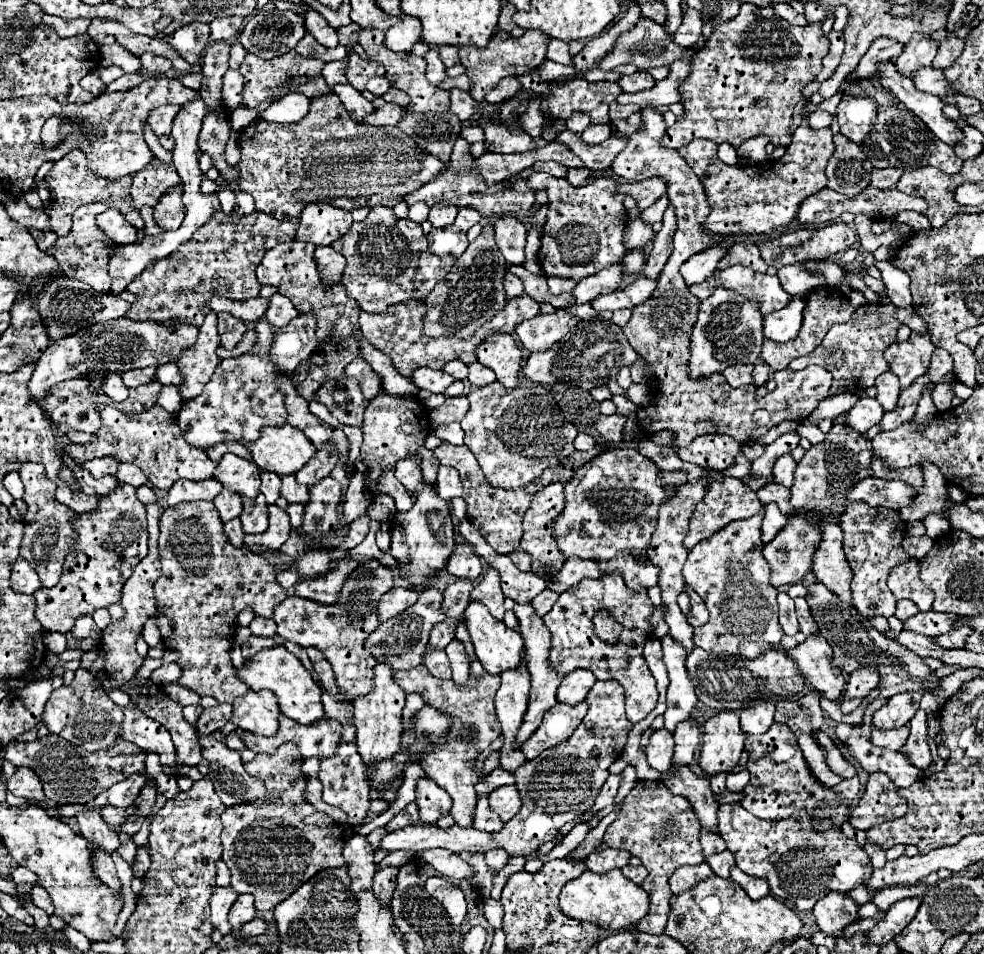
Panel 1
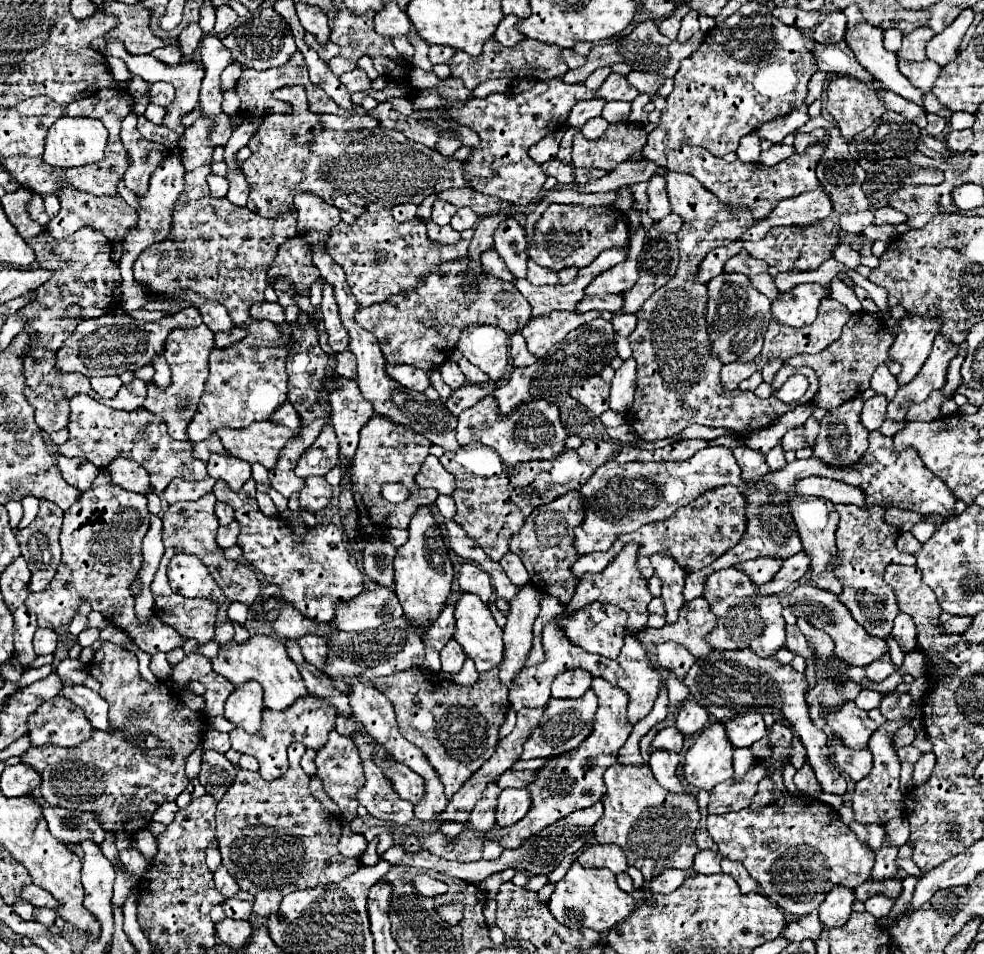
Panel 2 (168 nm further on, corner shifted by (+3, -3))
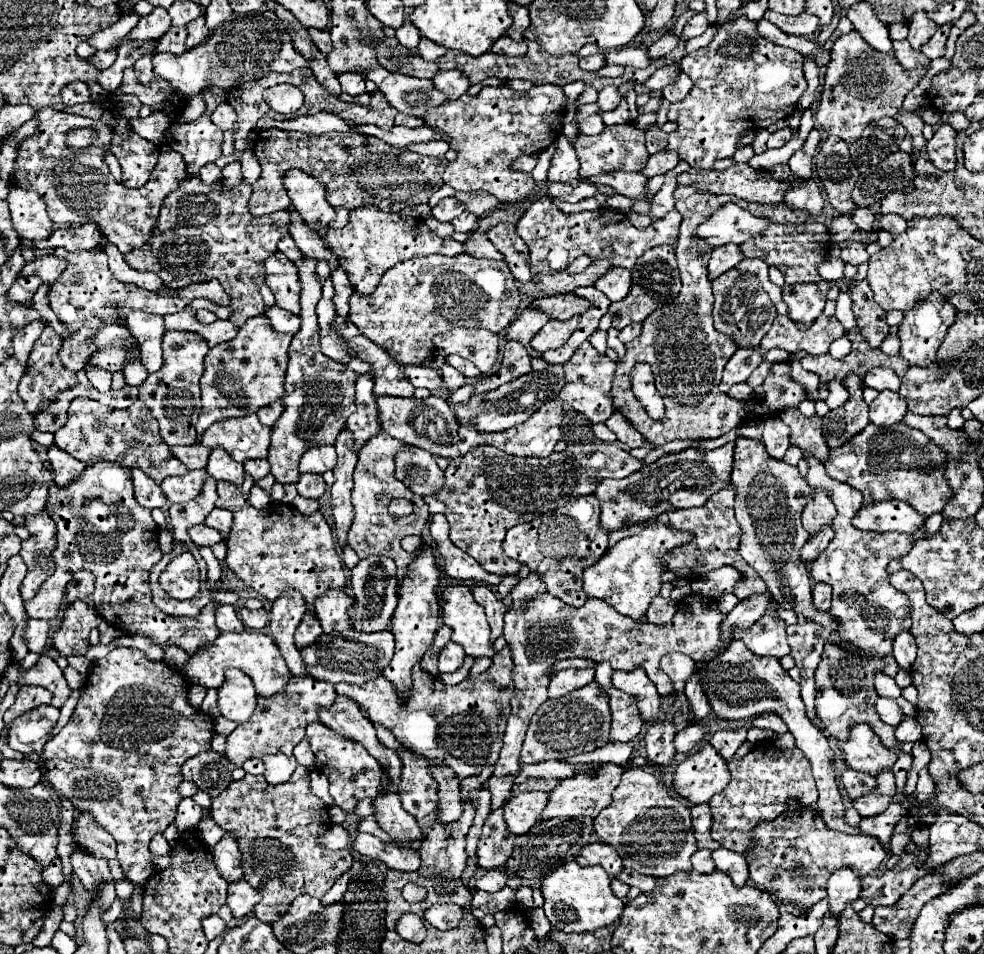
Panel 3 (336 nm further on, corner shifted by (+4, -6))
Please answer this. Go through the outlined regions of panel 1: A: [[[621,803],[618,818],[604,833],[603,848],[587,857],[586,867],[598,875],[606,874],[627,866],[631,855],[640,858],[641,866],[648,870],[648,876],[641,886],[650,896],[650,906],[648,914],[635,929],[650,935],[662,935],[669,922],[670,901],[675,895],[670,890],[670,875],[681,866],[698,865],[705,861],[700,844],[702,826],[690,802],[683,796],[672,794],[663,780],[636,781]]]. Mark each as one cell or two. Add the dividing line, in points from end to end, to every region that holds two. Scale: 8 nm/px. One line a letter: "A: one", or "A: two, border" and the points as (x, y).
A: two, border (604, 846), (624, 849), (630, 855)

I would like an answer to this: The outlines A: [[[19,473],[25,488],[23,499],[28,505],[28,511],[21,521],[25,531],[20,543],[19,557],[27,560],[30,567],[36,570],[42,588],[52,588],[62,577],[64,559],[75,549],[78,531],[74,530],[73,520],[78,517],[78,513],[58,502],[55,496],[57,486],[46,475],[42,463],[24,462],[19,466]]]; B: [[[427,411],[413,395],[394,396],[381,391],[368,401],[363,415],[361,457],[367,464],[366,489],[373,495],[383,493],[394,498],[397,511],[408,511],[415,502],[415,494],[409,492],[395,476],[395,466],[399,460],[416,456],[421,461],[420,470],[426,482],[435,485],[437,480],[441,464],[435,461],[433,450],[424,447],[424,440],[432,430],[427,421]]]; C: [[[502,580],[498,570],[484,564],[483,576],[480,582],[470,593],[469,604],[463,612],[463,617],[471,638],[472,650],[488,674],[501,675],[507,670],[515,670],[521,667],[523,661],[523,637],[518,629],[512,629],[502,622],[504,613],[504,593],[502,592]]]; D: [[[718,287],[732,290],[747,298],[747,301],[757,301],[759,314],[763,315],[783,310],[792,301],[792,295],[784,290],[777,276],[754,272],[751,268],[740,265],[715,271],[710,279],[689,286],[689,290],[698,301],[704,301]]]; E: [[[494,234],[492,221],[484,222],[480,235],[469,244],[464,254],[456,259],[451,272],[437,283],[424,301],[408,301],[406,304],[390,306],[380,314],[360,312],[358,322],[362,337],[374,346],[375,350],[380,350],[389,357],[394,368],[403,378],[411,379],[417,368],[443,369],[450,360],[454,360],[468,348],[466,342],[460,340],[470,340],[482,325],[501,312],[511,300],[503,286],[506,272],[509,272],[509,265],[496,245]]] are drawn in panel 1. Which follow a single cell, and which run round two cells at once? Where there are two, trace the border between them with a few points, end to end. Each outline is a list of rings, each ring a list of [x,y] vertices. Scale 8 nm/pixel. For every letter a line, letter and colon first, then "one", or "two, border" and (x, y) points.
A: one
B: one
C: two, border (469, 602), (481, 602), (501, 621)
D: one
E: two, border (423, 301), (425, 309), (421, 332), (429, 337), (453, 337), (459, 340)

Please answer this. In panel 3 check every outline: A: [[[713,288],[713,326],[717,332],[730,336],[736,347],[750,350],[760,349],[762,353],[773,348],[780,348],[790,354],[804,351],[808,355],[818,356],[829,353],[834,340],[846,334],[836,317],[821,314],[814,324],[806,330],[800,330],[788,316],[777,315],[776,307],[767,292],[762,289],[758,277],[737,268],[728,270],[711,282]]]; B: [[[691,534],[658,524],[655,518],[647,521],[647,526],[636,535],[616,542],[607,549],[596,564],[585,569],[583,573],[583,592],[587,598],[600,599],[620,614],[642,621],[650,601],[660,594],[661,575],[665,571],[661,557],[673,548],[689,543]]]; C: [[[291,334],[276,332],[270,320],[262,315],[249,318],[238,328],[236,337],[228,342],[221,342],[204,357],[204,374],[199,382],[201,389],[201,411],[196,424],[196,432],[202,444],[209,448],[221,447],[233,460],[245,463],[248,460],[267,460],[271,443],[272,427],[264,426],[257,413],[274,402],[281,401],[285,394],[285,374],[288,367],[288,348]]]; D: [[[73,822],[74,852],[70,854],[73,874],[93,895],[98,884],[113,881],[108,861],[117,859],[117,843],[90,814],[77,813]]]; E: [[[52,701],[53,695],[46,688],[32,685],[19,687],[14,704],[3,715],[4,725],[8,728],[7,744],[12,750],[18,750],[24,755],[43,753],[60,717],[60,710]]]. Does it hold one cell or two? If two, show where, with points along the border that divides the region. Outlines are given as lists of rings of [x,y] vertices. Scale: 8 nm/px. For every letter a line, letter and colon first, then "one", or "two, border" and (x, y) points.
A: two, border (776, 314), (771, 326), (759, 341), (759, 348)
B: one
C: two, border (256, 414), (252, 413), (243, 417), (214, 421), (199, 438)
D: two, border (74, 840), (87, 851), (96, 855), (102, 855), (108, 860)
E: two, border (51, 704), (40, 704), (25, 711), (10, 724), (8, 729)

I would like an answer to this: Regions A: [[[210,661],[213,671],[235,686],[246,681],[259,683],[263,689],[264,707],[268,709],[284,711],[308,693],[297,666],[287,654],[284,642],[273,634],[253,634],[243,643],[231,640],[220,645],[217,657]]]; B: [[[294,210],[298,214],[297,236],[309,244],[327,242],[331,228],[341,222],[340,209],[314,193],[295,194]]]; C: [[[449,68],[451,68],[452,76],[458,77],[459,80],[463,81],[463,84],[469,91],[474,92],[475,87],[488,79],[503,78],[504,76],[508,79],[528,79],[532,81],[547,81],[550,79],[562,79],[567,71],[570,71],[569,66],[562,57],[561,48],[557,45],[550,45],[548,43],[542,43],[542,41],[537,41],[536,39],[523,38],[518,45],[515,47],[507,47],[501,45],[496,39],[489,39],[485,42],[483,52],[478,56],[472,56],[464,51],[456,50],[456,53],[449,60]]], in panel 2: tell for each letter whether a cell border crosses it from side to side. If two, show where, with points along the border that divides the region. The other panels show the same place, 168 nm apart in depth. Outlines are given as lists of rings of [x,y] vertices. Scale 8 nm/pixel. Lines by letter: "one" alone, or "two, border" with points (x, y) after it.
A: one
B: one
C: one

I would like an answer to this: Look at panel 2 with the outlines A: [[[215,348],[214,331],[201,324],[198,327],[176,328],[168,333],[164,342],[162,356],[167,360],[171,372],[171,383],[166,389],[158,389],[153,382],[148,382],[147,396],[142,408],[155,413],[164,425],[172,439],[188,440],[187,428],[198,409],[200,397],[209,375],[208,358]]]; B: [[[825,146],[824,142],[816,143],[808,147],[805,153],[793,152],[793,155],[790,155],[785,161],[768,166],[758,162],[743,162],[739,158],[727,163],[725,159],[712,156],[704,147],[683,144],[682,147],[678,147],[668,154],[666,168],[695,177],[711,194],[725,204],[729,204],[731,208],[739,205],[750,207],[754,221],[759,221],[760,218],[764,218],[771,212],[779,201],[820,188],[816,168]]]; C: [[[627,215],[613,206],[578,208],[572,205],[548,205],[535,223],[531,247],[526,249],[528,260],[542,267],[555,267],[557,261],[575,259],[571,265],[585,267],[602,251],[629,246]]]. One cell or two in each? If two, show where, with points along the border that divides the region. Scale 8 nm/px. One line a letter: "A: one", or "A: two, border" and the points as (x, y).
A: one
B: one
C: one

